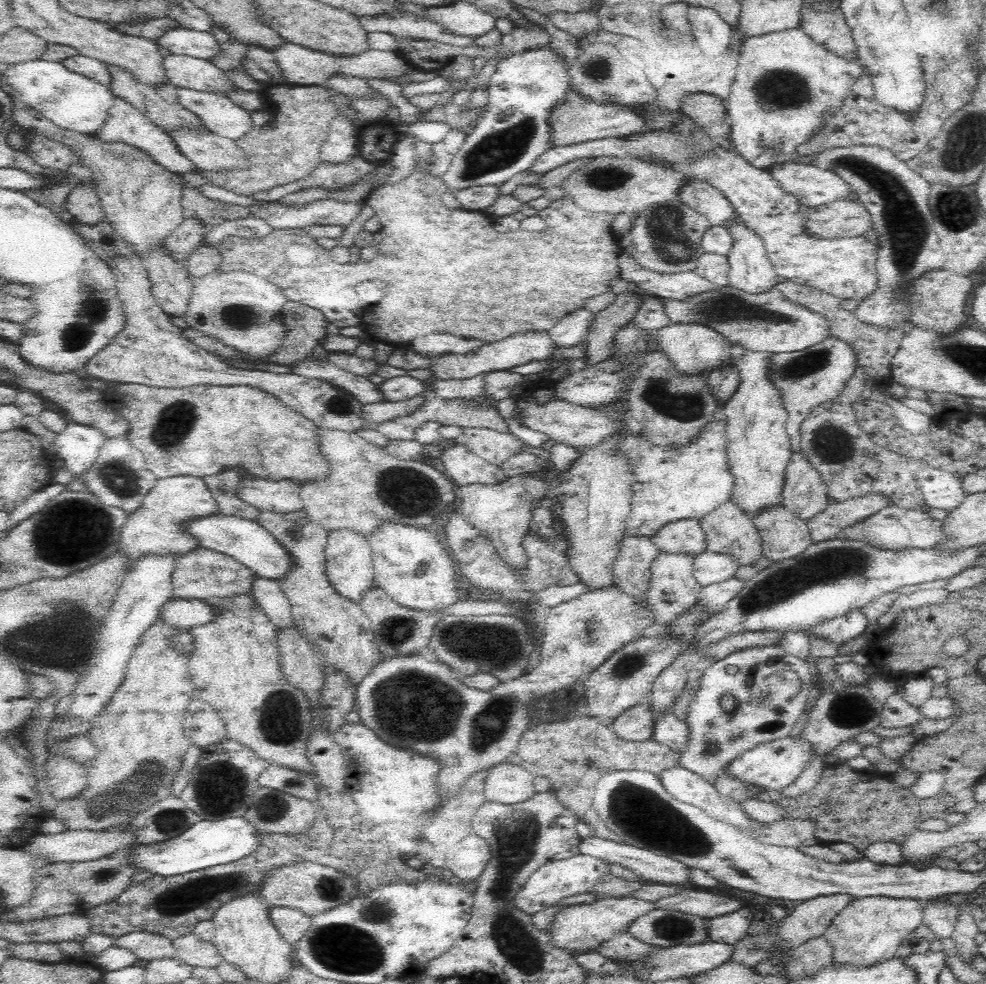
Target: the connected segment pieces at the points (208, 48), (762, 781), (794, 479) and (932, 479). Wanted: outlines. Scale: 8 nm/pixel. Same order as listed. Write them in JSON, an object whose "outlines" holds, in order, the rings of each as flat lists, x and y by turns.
{"outlines":[[[176,27,157,38,157,45,167,48,172,54,208,59,220,52,220,45,208,31]],[[788,736,778,741,765,742,757,745,753,750,744,752,739,758,732,760,726,767,732,779,738,779,746,785,762,787,766,790,782,790,794,784,798,776,806,770,812,762,812,756,818,755,816,749,801,736]],[[801,451,792,453,781,496,784,506,804,521,824,510,831,501,824,479]],[[929,466,916,472,913,477,920,483,925,504,932,510,952,510,960,506,968,495,962,487,962,479,945,470,934,470]]]}

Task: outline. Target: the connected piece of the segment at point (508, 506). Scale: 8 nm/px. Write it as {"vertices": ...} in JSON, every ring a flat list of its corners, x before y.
{"vertices":[[520,474,520,476,510,476,504,481,495,485,471,484,459,486,458,498,460,498,460,508,462,514,470,524,474,524,480,531,490,536,495,550,500,552,500,556,506,560,506,564,514,574,522,572,518,568,526,568,529,558,526,558,526,550,522,541,526,531,532,530,532,510,536,504,546,504,546,490,550,482,543,476,533,474]]}

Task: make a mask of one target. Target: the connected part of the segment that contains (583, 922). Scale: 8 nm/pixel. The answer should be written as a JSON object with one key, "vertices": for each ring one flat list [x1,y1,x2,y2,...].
{"vertices":[[634,896,594,898,592,904,574,905,562,910,562,912,558,912,554,922,547,929,548,933,552,933,550,943,554,943,560,949,570,951,572,956,579,955,584,951,594,951,597,950,597,946,601,942,614,936,614,933,627,931,630,922,634,922,636,918,648,914,655,908,654,903,639,900]]}

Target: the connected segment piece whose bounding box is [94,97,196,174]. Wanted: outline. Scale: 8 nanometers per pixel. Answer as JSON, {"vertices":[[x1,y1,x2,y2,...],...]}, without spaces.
{"vertices":[[115,97,108,118,102,128,97,130,94,135,102,142,123,142,134,148,139,148,149,154,154,162,170,172,182,174,196,170,195,164,178,150,168,132,156,126,146,115,142,114,135,106,132,106,132,103,126,102,123,98]]}

